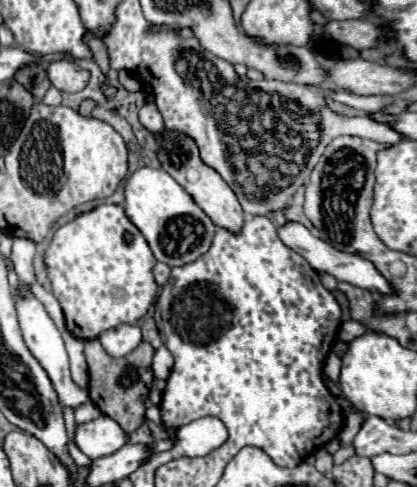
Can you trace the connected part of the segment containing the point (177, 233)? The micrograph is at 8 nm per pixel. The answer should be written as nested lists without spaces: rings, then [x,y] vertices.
[[[142,167],[126,181],[124,189],[126,215],[142,231],[160,263],[166,263],[168,267],[186,265],[210,249],[218,227],[166,171]]]

